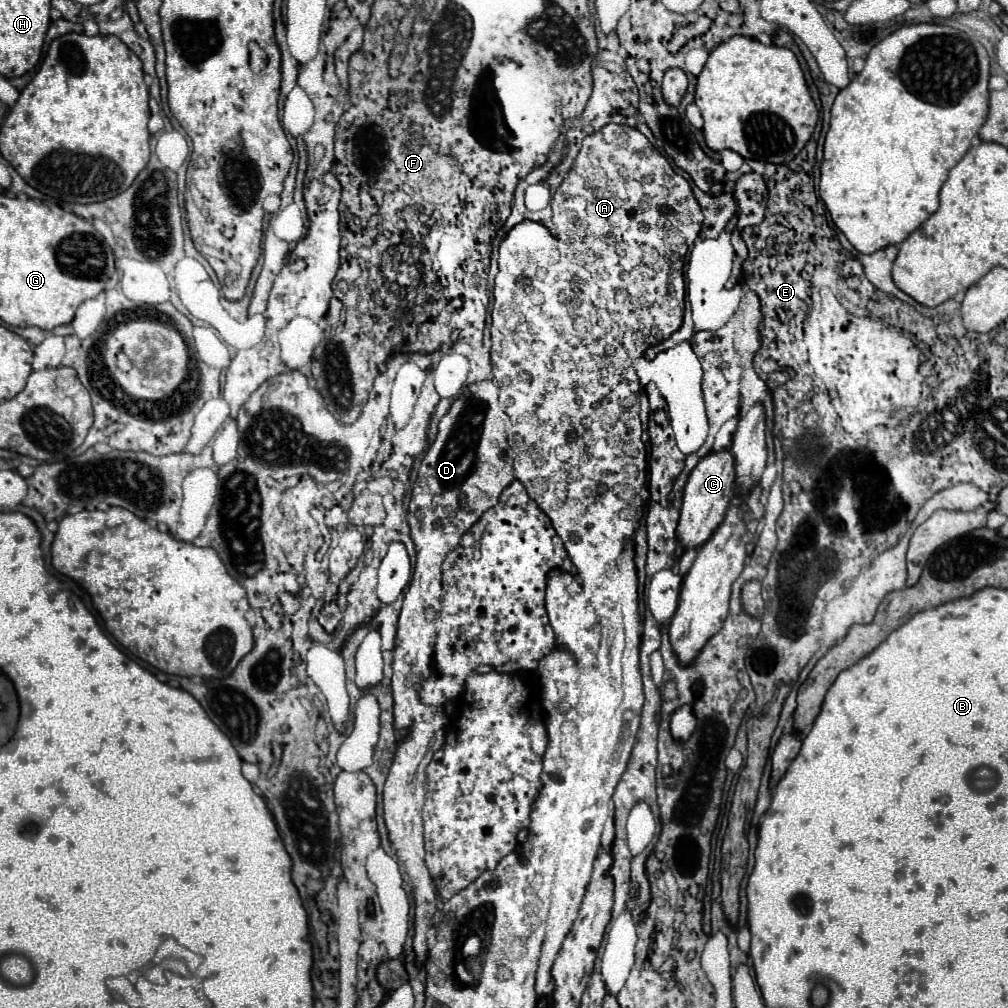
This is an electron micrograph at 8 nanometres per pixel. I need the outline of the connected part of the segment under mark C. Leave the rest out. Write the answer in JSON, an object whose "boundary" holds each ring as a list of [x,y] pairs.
{"boundary":[[[730,450],[708,454],[692,470],[688,484],[684,488],[680,522],[678,522],[678,528],[676,528],[676,540],[684,550],[700,548],[714,534],[714,530],[722,524],[724,514],[726,514],[730,500],[734,496],[734,482],[736,482],[734,458],[732,458]]]}

